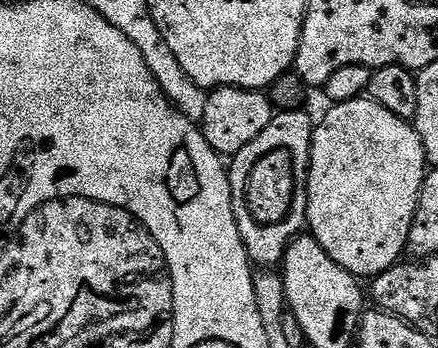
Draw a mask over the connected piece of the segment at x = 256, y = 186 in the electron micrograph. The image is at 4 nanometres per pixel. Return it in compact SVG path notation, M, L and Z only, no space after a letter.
M306 110L299 111L279 111L274 117L274 121L267 126L263 132L244 150L240 150L229 161L228 171L230 173L230 189L232 190L232 206L236 214L236 226L240 230L240 238L246 247L246 253L250 256L251 261L259 269L270 270L275 266L281 265L282 257L286 254L286 247L290 241L299 235L307 227L306 222L306 203L308 202L307 192L298 192L294 208L286 208L286 204L276 204L276 226L274 226L274 210L272 210L272 226L258 226L258 210L252 210L254 206L248 202L250 196L246 192L268 192L268 182L266 178L252 178L250 164L260 158L264 152L274 152L276 148L294 148L296 162L290 166L292 174L292 184L296 186L306 186L306 177L310 171L310 144L314 141L315 121L310 121L310 116Z

